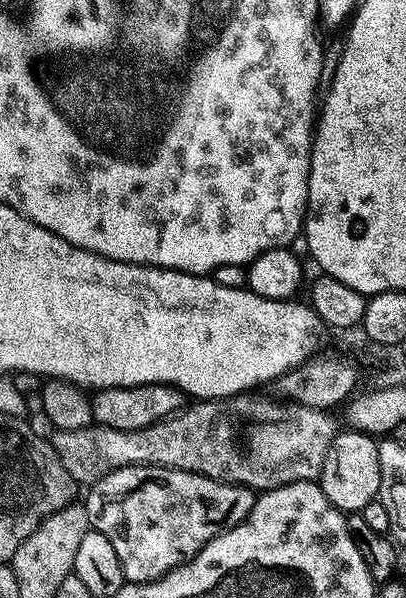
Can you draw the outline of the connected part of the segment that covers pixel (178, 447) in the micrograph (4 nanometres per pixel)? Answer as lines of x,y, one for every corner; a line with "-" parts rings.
245,391
232,397
200,399
195,403
185,404
180,412
173,413
171,417
164,417
161,421
134,431
118,431
114,427
93,423
78,431
57,429
50,440
58,459
62,459
62,467
66,467
72,478
84,487
91,487
106,475
131,465
181,469
215,481
244,485
253,491
274,489
299,481
316,481
326,463
330,443
338,432
333,414
323,409
300,405
297,401
279,400
267,397
264,391

